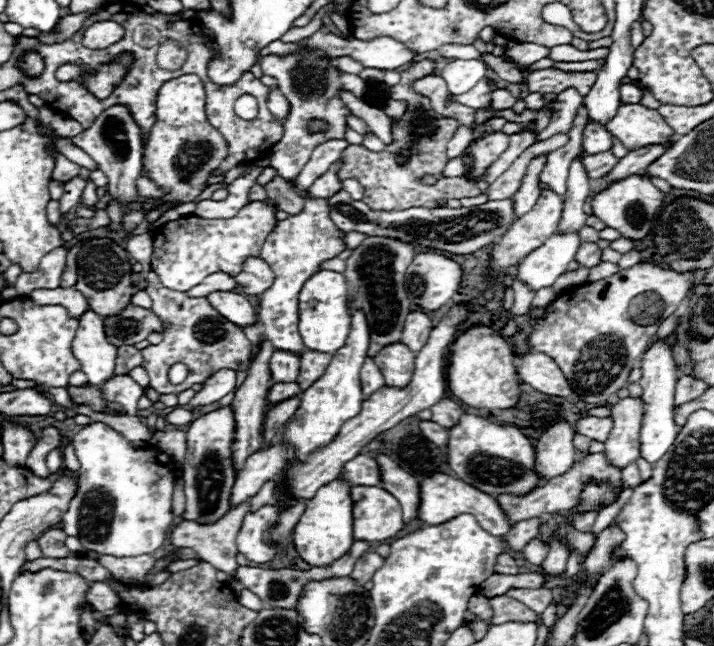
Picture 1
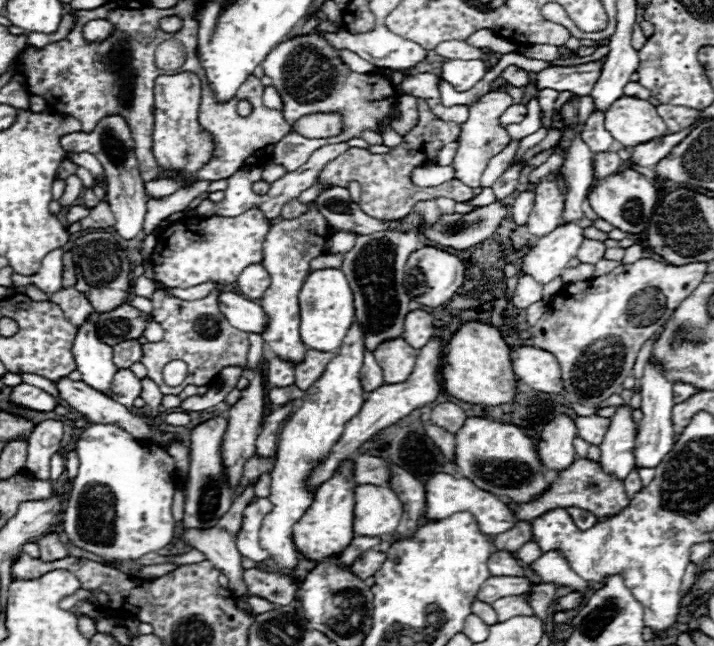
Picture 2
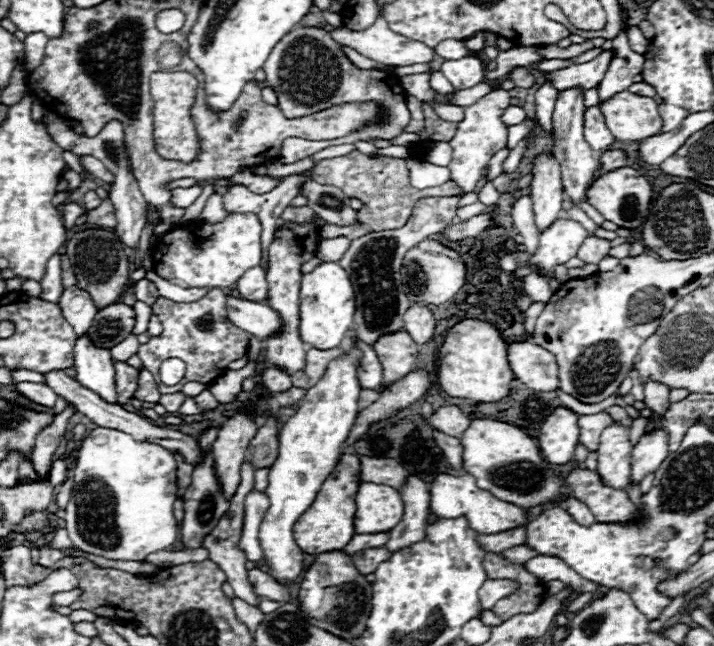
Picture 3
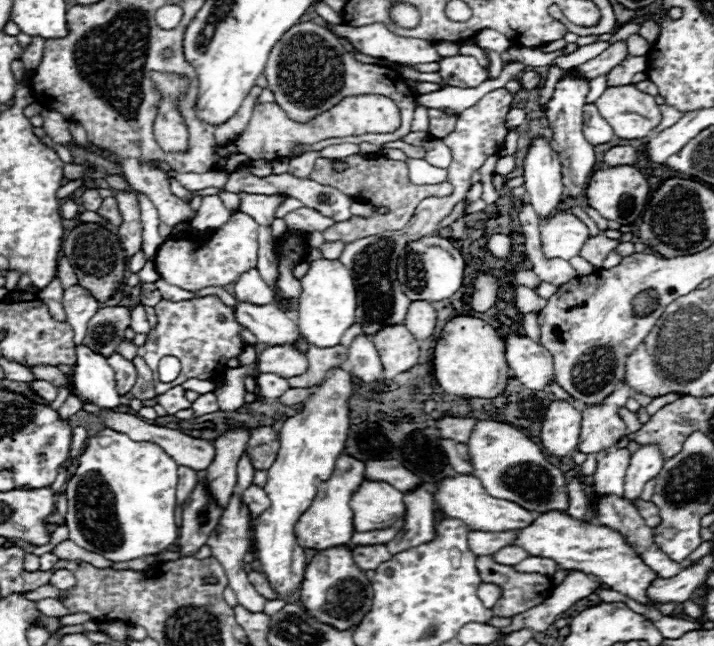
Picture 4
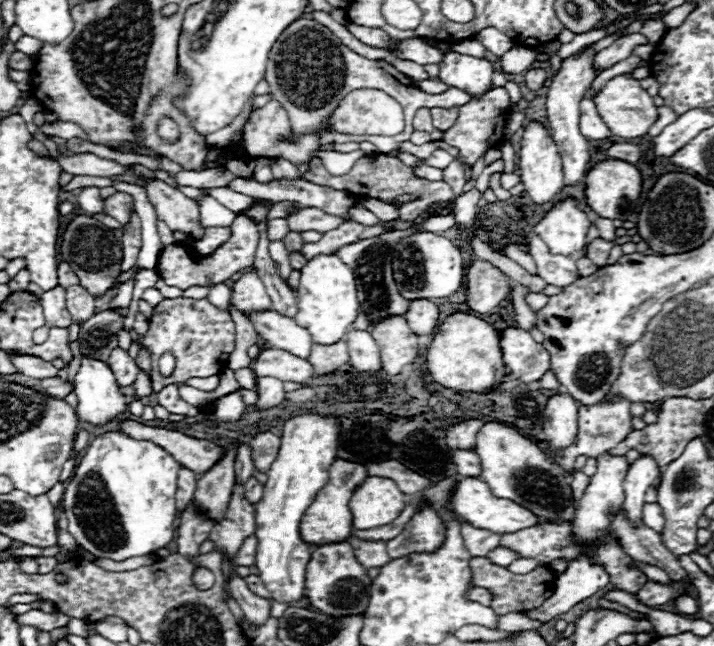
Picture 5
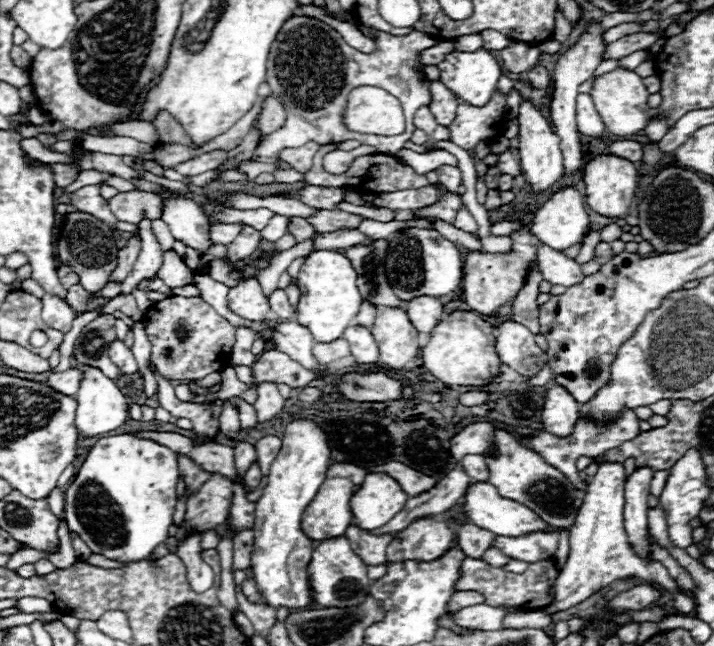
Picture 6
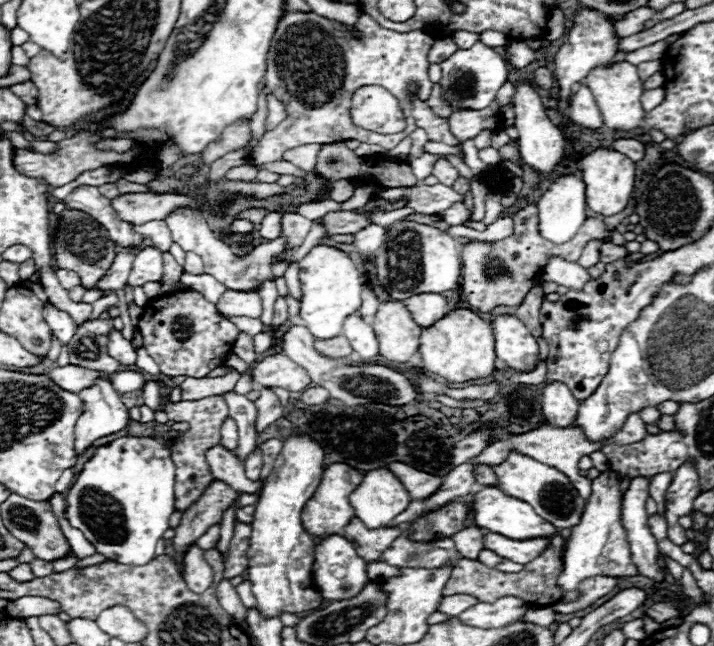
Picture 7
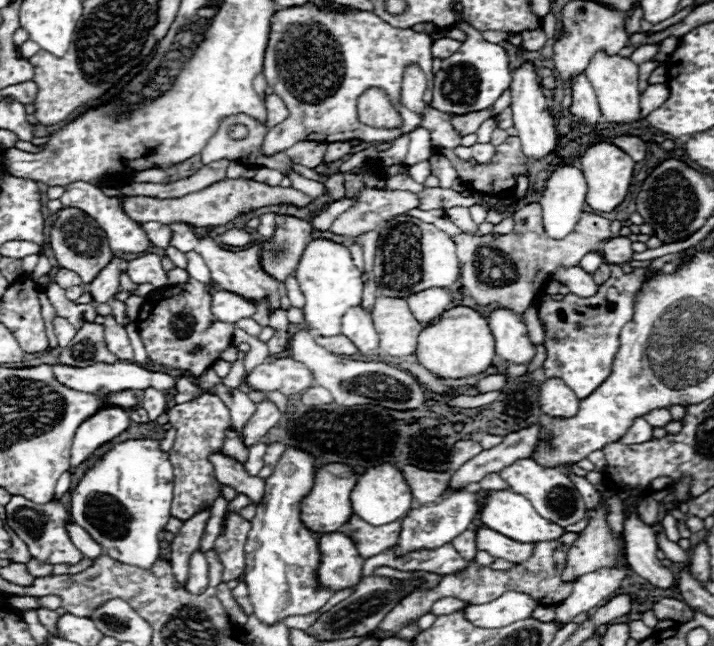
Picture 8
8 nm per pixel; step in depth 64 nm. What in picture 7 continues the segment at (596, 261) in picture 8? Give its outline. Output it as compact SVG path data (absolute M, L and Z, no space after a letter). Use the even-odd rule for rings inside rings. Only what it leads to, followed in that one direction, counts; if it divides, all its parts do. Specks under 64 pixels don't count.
M590 240L590 242L586 244L586 248L582 250L582 254L580 254L580 258L578 258L578 264L584 266L584 268L594 266L594 264L598 262L598 246L600 246L600 244L602 244L600 240Z

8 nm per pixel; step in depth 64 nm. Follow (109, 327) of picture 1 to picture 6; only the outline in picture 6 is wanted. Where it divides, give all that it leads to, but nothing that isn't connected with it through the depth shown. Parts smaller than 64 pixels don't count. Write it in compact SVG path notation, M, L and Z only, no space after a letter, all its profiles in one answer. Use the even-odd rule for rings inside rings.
M100 314L98 318L94 318L90 324L82 328L82 334L74 348L80 364L96 366L112 380L120 378L120 370L116 370L116 366L108 358L108 348L112 340L116 340L114 322L116 318L112 314Z

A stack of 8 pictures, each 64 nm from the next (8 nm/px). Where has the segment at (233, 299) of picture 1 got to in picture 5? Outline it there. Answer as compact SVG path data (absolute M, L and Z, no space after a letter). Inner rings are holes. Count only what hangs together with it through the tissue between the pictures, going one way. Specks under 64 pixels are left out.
M264 310L264 312L252 312L248 318L258 336L266 342L270 348L280 348L288 350L294 356L308 358L310 356L310 346L312 338L308 330L300 328L294 318L286 318L282 314L276 314L274 310Z

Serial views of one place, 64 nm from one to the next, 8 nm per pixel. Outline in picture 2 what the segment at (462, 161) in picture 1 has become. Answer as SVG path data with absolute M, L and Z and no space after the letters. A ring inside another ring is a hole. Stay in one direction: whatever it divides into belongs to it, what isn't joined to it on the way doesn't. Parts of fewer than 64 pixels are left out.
M432 166L432 168L418 168L412 174L412 182L418 186L438 186L446 180L454 178L454 166Z

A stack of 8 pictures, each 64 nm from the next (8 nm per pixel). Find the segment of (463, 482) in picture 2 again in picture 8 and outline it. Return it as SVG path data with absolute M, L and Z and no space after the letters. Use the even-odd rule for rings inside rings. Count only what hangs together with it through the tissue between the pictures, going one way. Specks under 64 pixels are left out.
M510 490L484 494L482 506L480 506L480 522L486 528L492 528L492 530L516 540L516 542L546 542L546 540L554 540L554 538L564 534L564 528L538 516L536 510L532 508L532 504L528 500L524 500L524 496L518 496Z

